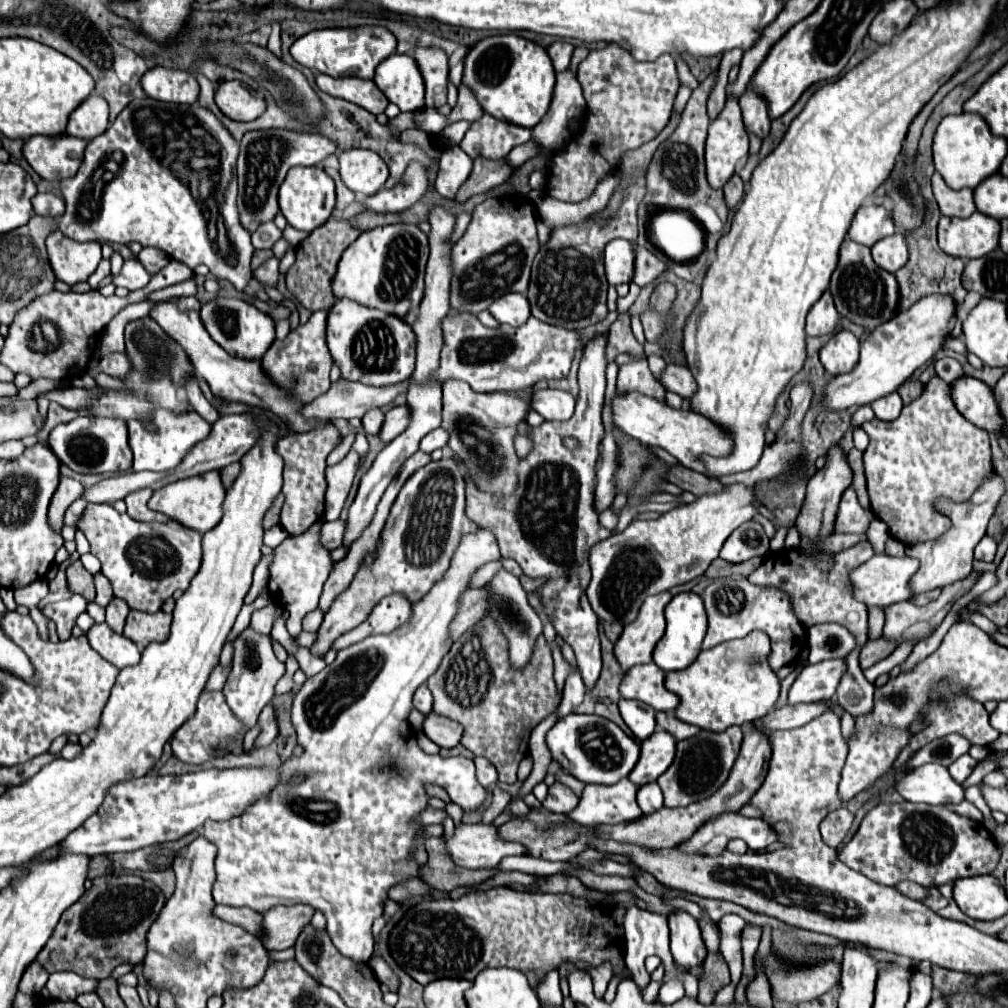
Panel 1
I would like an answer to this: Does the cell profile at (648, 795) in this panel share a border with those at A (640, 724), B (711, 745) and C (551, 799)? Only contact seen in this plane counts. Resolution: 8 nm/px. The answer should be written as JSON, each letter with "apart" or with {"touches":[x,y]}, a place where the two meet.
{"A":"apart","B":{"touches":[661,792]},"C":"apart"}

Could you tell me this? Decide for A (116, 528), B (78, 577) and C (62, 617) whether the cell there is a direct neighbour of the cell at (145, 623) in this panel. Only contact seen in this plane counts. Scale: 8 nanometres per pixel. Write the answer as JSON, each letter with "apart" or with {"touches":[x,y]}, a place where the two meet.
{"A":{"touches":[145,611]},"B":"apart","C":"apart"}

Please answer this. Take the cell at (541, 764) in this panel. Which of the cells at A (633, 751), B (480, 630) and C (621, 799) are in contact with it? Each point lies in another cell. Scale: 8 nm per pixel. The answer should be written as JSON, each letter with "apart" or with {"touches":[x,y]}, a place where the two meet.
{"A":{"touches":[547,743]},"B":{"touches":[533,729]},"C":"apart"}

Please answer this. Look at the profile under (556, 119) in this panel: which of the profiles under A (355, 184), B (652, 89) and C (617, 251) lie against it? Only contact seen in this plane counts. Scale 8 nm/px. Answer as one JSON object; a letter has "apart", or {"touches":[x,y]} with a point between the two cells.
{"A":"apart","B":{"touches":[582,93]},"C":"apart"}

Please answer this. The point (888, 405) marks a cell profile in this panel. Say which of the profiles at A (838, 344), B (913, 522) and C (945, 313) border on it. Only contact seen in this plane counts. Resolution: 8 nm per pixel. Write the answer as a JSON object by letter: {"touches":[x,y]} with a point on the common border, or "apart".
{"A":"apart","B":{"touches":[890,420]},"C":{"touches":[884,396]}}

